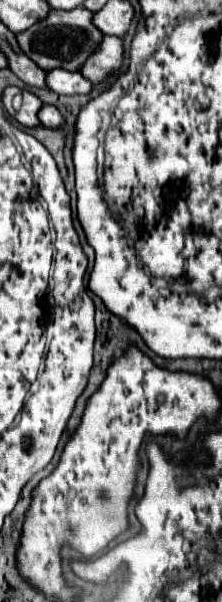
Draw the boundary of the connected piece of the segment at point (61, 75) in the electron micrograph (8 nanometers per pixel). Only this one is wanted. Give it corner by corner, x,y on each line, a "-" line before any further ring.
52,69
46,73
46,87
58,95
76,95
90,93
92,83
78,73
70,73
66,69

